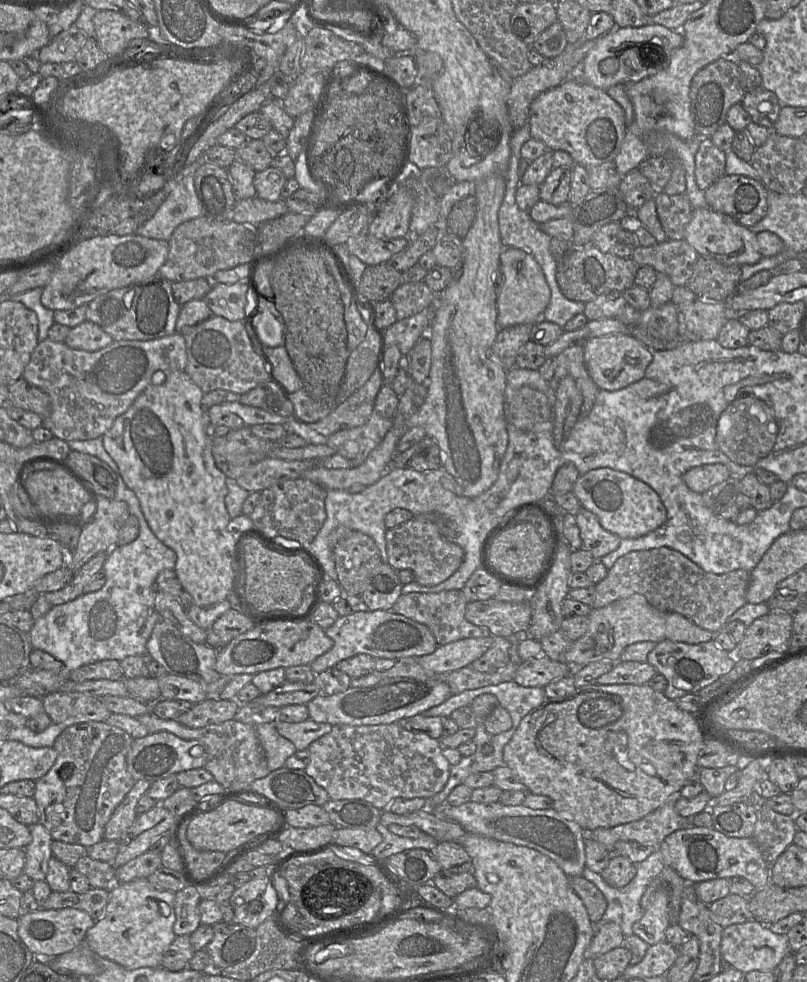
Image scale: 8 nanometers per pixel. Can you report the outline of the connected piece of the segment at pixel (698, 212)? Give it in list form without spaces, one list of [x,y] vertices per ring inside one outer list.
[[[710,208],[693,209],[692,218],[685,228],[684,238],[699,256],[714,259],[725,265],[755,264],[763,258],[758,250],[756,233],[726,214]]]

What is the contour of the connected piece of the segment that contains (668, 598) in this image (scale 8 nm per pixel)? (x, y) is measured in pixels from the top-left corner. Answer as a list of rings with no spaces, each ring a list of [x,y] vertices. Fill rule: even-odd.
[[[668,547],[632,551],[621,556],[607,576],[594,585],[595,600],[591,607],[602,608],[633,594],[641,594],[654,608],[678,613],[716,633],[724,630],[729,617],[747,603],[750,577],[751,573],[742,569],[726,574],[706,572],[682,553]]]

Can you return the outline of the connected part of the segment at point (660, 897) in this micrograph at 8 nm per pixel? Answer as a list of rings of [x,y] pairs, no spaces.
[[[667,866],[658,876],[660,880],[666,879],[664,888],[654,892],[652,904],[633,925],[634,935],[649,945],[666,942],[665,930],[669,925],[677,924],[686,883],[683,877]]]

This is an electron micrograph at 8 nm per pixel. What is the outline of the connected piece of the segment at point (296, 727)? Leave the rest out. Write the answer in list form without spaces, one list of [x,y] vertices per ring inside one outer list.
[[[309,718],[297,723],[278,721],[275,725],[278,733],[290,740],[297,751],[307,750],[312,742],[331,732],[333,728],[329,723],[318,723]]]

